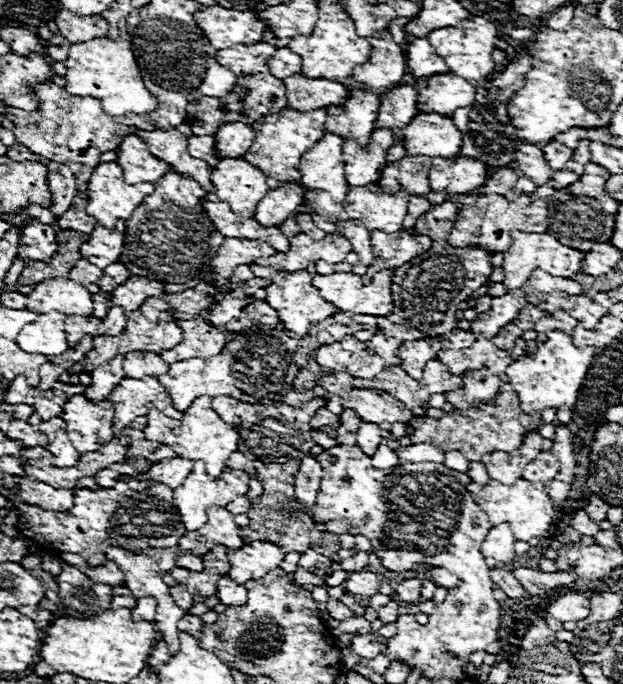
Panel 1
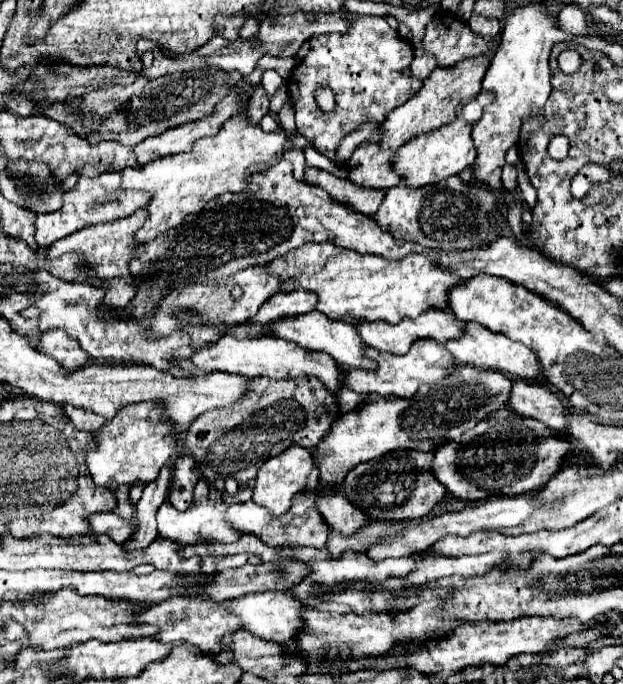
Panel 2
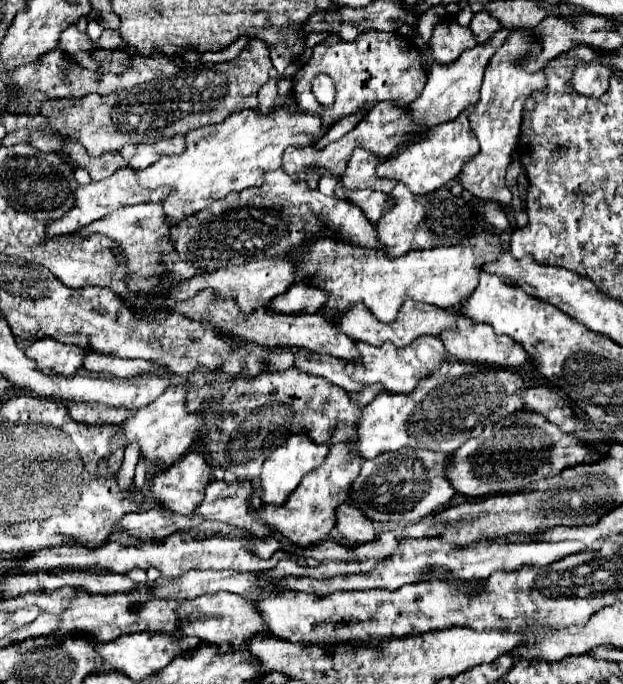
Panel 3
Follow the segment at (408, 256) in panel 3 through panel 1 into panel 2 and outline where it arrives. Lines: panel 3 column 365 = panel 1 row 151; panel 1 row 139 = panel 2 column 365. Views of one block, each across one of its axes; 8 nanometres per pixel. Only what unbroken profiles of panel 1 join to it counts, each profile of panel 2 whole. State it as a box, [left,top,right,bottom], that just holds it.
[262,242,458,324]

